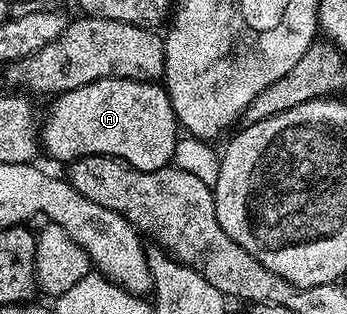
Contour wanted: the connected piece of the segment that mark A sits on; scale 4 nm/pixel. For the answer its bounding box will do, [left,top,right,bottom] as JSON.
[39,78,179,170]

